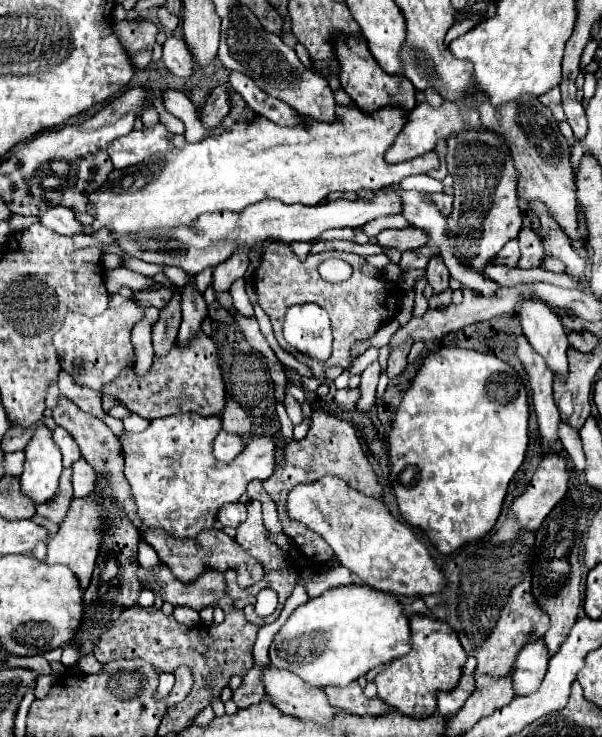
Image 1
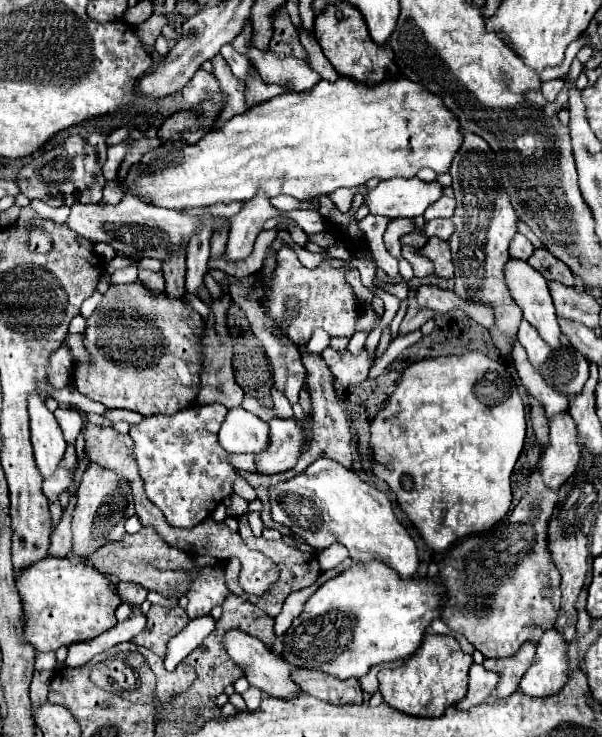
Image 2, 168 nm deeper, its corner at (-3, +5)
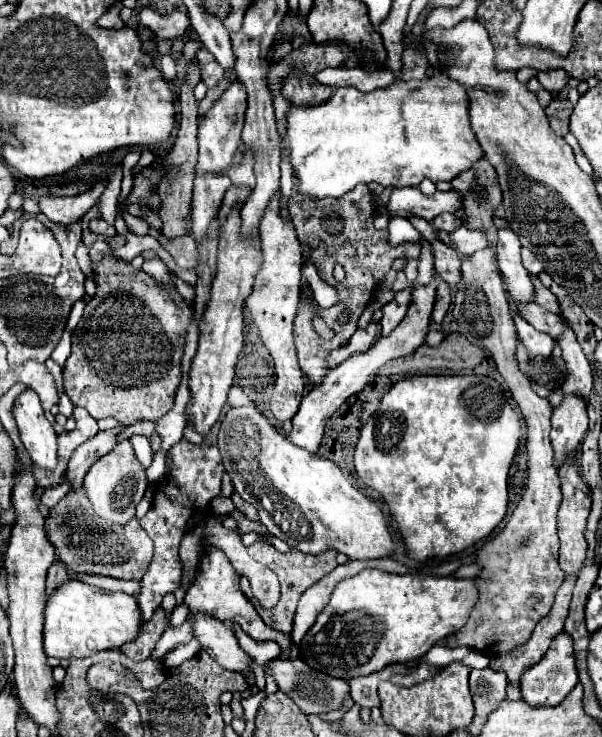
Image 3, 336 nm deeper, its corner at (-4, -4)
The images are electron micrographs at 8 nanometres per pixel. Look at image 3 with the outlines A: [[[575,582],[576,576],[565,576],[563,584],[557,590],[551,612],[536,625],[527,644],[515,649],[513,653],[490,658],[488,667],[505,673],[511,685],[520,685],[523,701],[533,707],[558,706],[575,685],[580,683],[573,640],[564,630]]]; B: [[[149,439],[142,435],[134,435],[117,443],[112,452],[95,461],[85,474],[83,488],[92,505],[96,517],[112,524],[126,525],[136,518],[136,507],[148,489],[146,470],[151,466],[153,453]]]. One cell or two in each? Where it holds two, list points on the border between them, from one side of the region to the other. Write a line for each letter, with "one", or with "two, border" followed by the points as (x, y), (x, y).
A: two, border (564, 630), (559, 632), (550, 641), (538, 662), (533, 664), (521, 676), (520, 684)
B: two, border (128, 439), (133, 448), (135, 458), (144, 469)

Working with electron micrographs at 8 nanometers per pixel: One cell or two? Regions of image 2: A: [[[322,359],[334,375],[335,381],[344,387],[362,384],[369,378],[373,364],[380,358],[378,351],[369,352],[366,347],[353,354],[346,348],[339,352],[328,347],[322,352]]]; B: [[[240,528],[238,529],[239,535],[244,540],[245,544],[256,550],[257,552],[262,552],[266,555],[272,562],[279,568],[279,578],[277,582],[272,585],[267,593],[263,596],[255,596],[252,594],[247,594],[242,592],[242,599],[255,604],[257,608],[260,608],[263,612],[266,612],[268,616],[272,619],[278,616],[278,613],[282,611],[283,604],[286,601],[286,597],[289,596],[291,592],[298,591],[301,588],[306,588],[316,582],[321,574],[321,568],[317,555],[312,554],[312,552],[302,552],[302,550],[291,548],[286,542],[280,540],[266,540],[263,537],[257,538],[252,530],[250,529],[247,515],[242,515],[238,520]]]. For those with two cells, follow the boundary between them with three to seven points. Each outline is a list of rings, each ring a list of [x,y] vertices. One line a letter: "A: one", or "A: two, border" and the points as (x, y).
A: one
B: one

